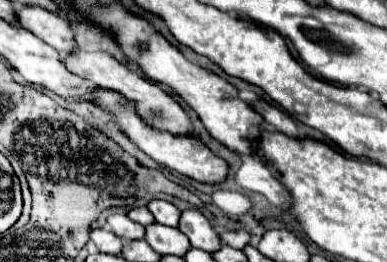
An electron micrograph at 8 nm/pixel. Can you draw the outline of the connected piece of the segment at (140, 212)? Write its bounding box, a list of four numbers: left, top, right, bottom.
[127,207,155,225]

